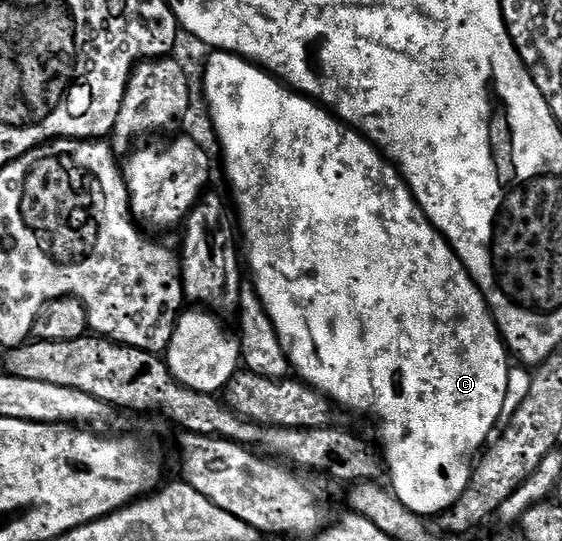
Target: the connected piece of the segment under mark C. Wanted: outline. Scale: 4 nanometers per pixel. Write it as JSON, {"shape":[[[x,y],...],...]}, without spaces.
{"shape":[[[213,51],[210,56],[210,59],[205,63],[205,103],[209,106],[209,119],[213,122],[214,129],[217,130],[217,139],[221,142],[221,151],[225,154],[225,175],[229,178],[230,189],[233,190],[234,200],[232,199],[232,202],[235,204],[235,211],[239,216],[239,235],[243,240],[244,254],[247,256],[247,269],[248,272],[250,269],[253,273],[254,286],[257,288],[259,297],[275,325],[275,333],[279,333],[279,341],[283,341],[283,353],[287,353],[290,368],[295,372],[296,378],[326,395],[338,408],[346,407],[347,410],[354,411],[357,415],[366,415],[367,418],[374,419],[377,422],[378,429],[381,430],[381,443],[385,446],[383,463],[387,468],[387,479],[389,475],[390,481],[393,482],[391,490],[397,496],[397,500],[403,505],[407,505],[407,509],[411,509],[422,517],[440,516],[441,512],[446,511],[448,507],[452,507],[454,501],[465,491],[465,486],[469,484],[471,474],[471,460],[490,442],[491,436],[494,434],[493,426],[502,422],[503,397],[507,397],[507,373],[511,366],[511,355],[505,346],[505,340],[497,331],[497,323],[493,319],[493,314],[489,312],[489,306],[485,304],[480,289],[477,288],[475,281],[467,273],[463,261],[459,261],[459,257],[453,252],[449,242],[434,229],[428,217],[423,213],[421,206],[415,201],[415,197],[410,193],[401,172],[361,132],[345,126],[334,112],[322,107],[314,99],[308,99],[307,96],[299,94],[293,88],[286,87],[277,76],[269,74],[264,67],[249,62],[243,56],[232,55],[229,51]]]}

